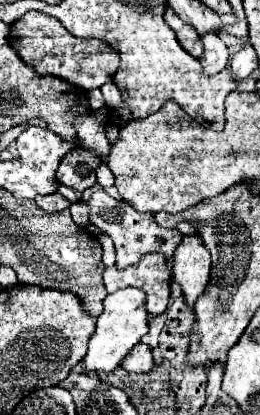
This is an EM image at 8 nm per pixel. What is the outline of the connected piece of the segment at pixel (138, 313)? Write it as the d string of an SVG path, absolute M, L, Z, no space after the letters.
M117 290L107 294L103 300L103 314L97 318L95 332L89 338L87 354L83 356L83 368L87 374L95 372L111 372L115 370L125 354L147 334L147 312L145 312L145 294L141 290Z

